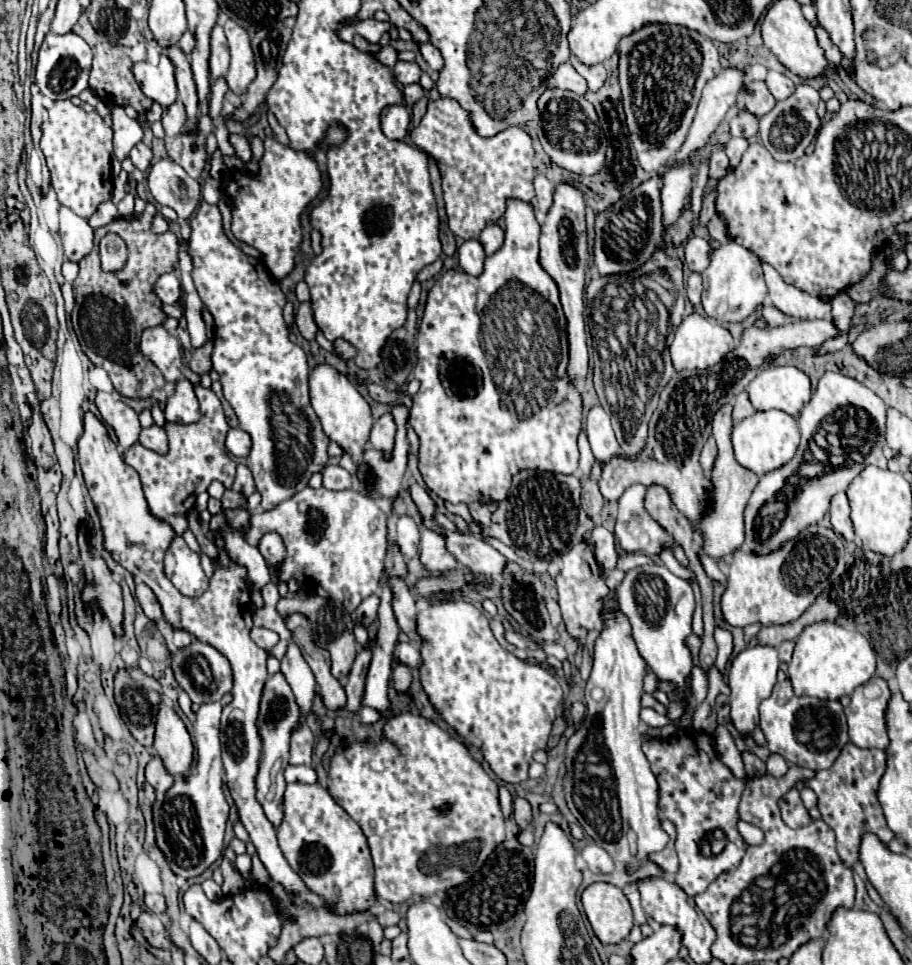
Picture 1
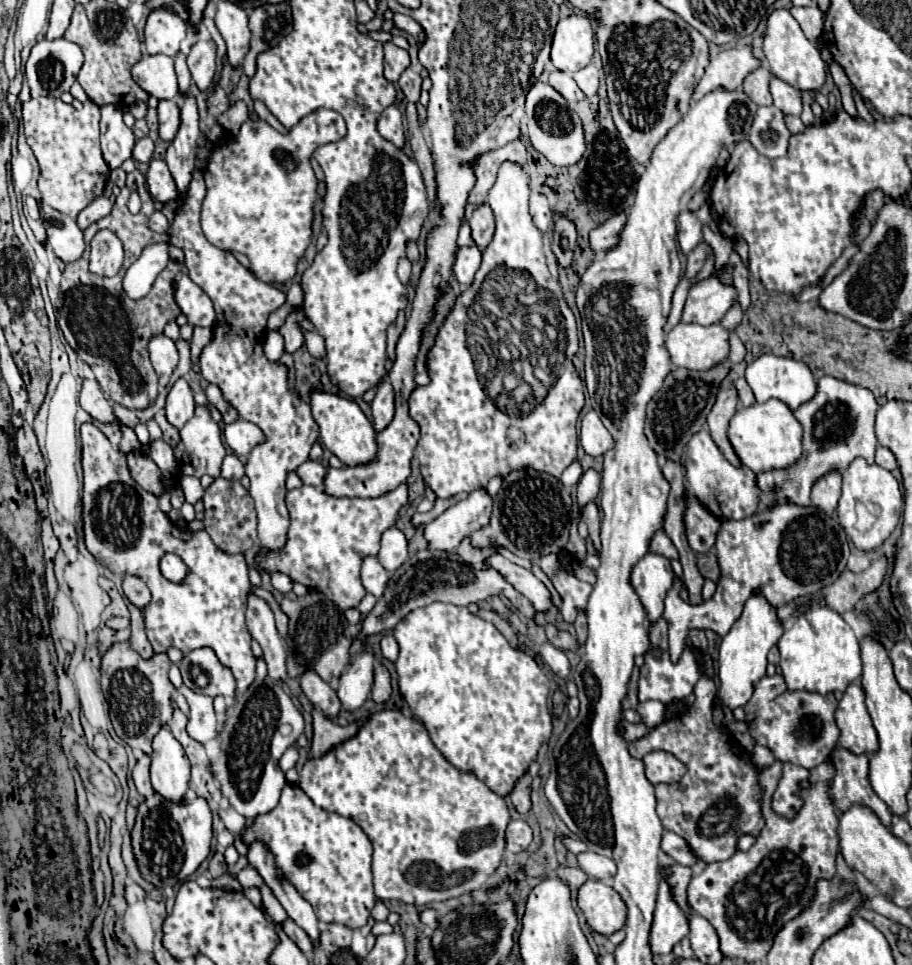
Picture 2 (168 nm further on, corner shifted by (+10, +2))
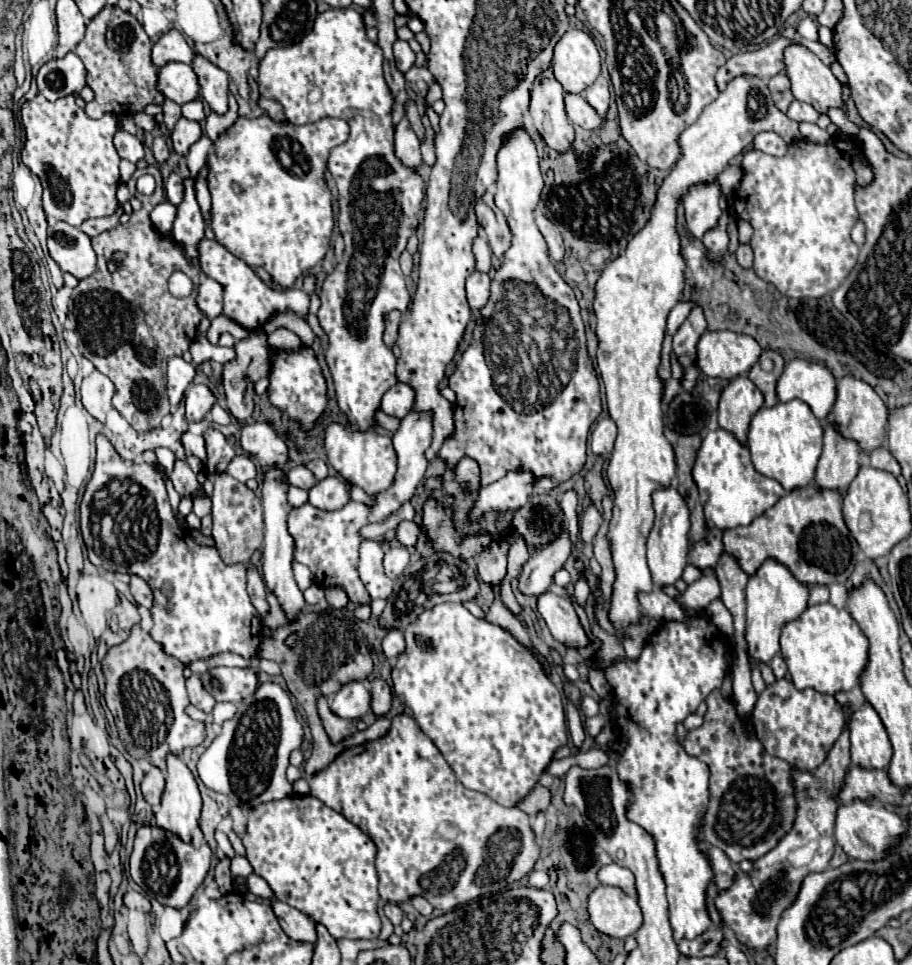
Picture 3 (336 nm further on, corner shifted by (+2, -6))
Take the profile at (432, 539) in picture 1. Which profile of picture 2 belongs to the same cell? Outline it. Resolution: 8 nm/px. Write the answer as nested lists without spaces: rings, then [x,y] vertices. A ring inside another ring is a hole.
[[[482,488],[472,492],[466,500],[460,500],[436,520],[426,524],[424,538],[428,542],[428,548],[454,552],[464,536],[472,534],[482,524],[488,524],[490,512],[492,498],[486,494],[486,490]]]

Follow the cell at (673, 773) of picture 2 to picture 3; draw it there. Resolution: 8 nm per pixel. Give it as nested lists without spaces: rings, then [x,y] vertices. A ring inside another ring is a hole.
[[[696,614],[696,616],[692,616],[692,618],[688,618],[688,620],[682,620],[682,622],[674,622],[674,620],[662,622],[662,626],[660,626],[660,628],[648,638],[648,642],[644,644],[644,648],[642,648],[638,660],[630,660],[630,658],[624,656],[624,658],[616,660],[614,664],[606,666],[606,672],[604,672],[606,682],[608,682],[610,688],[614,690],[614,692],[612,692],[612,694],[614,694],[614,720],[616,720],[616,726],[618,726],[618,730],[620,730],[620,738],[626,740],[626,748],[620,752],[618,764],[616,764],[616,772],[618,772],[620,780],[622,780],[624,784],[628,784],[628,788],[630,788],[630,792],[632,792],[630,804],[628,804],[628,808],[626,808],[626,818],[632,820],[632,822],[636,822],[638,826],[642,826],[642,828],[644,828],[648,834],[652,834],[652,838],[654,838],[658,868],[660,868],[660,874],[662,874],[662,878],[664,878],[664,882],[666,882],[666,896],[668,896],[668,904],[670,904],[670,924],[672,924],[674,940],[676,940],[676,942],[682,940],[684,936],[686,936],[686,938],[694,938],[694,936],[702,934],[706,928],[710,928],[712,922],[710,922],[710,914],[708,914],[708,908],[706,908],[706,890],[708,890],[708,886],[710,886],[710,880],[714,878],[712,864],[710,864],[706,852],[704,852],[704,850],[700,848],[700,844],[698,844],[698,832],[700,832],[704,814],[706,814],[706,810],[708,810],[708,800],[710,800],[710,790],[708,790],[710,770],[708,770],[708,766],[706,766],[702,760],[698,760],[698,758],[686,754],[686,750],[682,748],[682,744],[676,740],[676,724],[678,724],[678,722],[684,722],[686,716],[694,714],[696,708],[698,708],[698,704],[704,702],[706,696],[708,696],[714,688],[720,688],[720,684],[722,684],[722,680],[724,680],[724,676],[726,676],[728,672],[730,672],[730,654],[728,654],[728,650],[726,650],[726,640],[724,640],[724,636],[720,634],[720,630],[712,624],[712,620],[706,618],[706,616],[702,616],[702,614]]]

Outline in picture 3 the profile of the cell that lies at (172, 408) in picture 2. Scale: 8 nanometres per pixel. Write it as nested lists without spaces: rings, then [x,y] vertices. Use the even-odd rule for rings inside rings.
[[[192,384],[186,390],[186,418],[188,422],[204,420],[216,404],[214,392],[204,384]]]

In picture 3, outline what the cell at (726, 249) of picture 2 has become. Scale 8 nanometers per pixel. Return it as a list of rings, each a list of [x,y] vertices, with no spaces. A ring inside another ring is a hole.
[[[764,350],[760,360],[752,366],[752,370],[748,374],[748,378],[754,380],[758,390],[764,394],[764,398],[766,398],[764,406],[778,404],[776,382],[784,372],[784,364],[786,364],[786,360],[782,358],[782,354],[774,352],[774,350]]]

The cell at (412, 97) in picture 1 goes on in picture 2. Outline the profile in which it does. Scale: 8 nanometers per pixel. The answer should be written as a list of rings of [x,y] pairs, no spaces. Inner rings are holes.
[[[406,68],[406,72],[402,72],[402,76],[398,80],[398,86],[404,92],[408,102],[418,102],[420,86],[422,86],[422,76],[418,72],[414,72],[412,68]]]

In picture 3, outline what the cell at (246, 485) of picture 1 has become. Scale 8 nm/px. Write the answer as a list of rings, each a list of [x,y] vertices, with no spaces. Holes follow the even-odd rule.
[[[244,454],[234,456],[232,462],[228,464],[226,472],[230,476],[234,476],[238,482],[246,482],[250,478],[256,478],[256,466],[254,466],[254,462],[248,456],[244,456]]]

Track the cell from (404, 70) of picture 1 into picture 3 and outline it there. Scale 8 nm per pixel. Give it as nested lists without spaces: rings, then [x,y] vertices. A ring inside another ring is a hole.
[[[396,40],[394,42],[394,58],[396,58],[396,66],[402,72],[408,72],[408,68],[414,66],[414,52],[412,52],[412,48],[406,40]]]

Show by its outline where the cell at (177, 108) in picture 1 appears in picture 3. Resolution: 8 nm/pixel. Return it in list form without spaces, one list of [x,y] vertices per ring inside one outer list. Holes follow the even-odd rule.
[[[180,118],[178,124],[174,126],[172,130],[172,144],[174,144],[174,150],[178,154],[188,154],[190,146],[194,142],[198,142],[202,136],[202,128],[198,122],[192,122],[192,120],[186,120],[186,118]]]

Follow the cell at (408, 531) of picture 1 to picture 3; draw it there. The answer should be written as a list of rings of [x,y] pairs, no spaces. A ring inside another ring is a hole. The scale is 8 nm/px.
[[[396,546],[396,548],[388,548],[386,554],[384,554],[384,572],[388,578],[398,578],[404,568],[408,566],[410,562],[410,554],[404,546]]]

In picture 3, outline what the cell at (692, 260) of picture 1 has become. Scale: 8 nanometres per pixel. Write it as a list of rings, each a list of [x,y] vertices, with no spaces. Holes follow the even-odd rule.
[[[716,180],[692,184],[688,194],[684,196],[686,224],[696,238],[702,238],[704,232],[708,232],[710,228],[714,228],[714,224],[718,224],[718,218],[722,216],[718,200],[720,200],[720,184]]]

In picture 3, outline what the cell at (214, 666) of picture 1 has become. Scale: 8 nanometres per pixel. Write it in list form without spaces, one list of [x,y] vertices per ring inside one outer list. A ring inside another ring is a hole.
[[[254,656],[248,668],[210,668],[202,674],[204,688],[218,702],[240,702],[258,688],[258,662],[258,656]]]

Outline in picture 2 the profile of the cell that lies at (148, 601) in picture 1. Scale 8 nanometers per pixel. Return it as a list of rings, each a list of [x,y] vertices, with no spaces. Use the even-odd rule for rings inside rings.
[[[126,576],[122,582],[122,590],[136,608],[144,610],[150,604],[150,590],[138,576]]]

